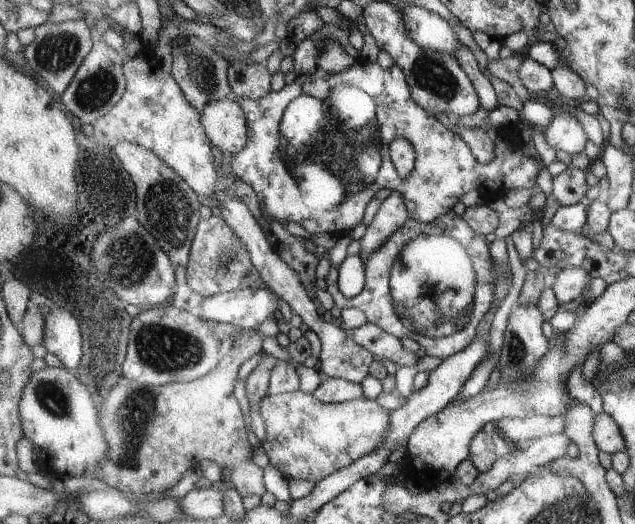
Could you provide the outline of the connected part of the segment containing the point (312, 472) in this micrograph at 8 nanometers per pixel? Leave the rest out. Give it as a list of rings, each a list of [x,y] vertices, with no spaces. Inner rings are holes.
[[[302,391],[269,395],[260,411],[266,426],[266,439],[261,445],[270,464],[287,480],[317,484],[379,450],[392,428],[392,412],[379,401],[366,397],[343,403],[323,403],[316,400],[313,393]]]

